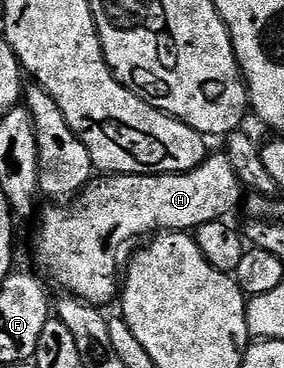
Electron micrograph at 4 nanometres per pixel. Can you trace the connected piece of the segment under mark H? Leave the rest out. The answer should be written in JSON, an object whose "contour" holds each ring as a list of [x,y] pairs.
{"contour":[[[211,152],[202,164],[197,165],[192,171],[187,173],[164,173],[161,175],[106,175],[101,178],[103,181],[95,180],[86,186],[80,194],[78,206],[69,213],[66,209],[46,209],[42,213],[42,222],[38,225],[38,265],[59,285],[62,289],[71,289],[73,296],[83,303],[89,303],[95,307],[106,307],[110,300],[117,298],[120,293],[119,282],[114,282],[114,276],[118,273],[118,253],[117,249],[121,247],[125,241],[130,241],[133,237],[142,237],[145,233],[149,235],[157,234],[159,231],[197,231],[201,225],[220,221],[229,218],[229,213],[234,208],[239,208],[240,202],[244,197],[242,184],[238,182],[236,171],[232,167],[232,163],[227,159],[225,152]]]}

